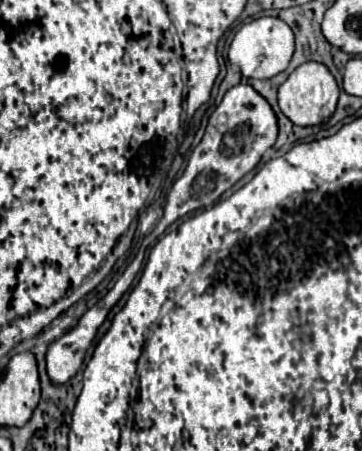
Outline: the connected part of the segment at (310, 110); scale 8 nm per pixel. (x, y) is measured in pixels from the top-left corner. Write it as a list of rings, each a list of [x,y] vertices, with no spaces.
[[[319,62],[301,64],[301,68],[295,68],[289,74],[289,78],[279,86],[281,112],[297,126],[315,126],[329,120],[335,112],[337,98],[339,98],[339,88],[333,74],[327,70],[325,64]]]

